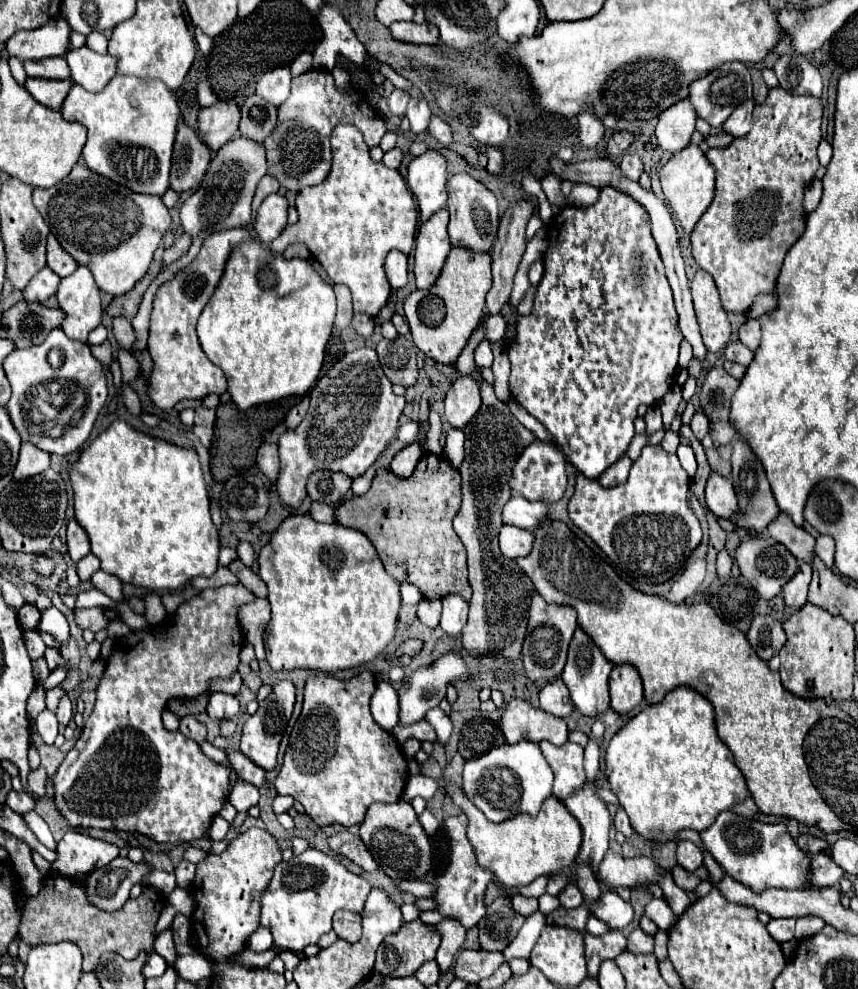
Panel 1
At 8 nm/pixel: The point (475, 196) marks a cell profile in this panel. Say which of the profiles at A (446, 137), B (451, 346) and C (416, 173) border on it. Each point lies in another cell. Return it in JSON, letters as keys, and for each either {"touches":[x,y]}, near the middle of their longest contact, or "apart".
{"A":"apart","B":{"touches":[471,248]},"C":{"touches":[446,191]}}

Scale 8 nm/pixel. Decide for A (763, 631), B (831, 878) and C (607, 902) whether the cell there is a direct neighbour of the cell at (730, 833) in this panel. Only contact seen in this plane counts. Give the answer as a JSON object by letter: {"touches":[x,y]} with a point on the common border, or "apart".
{"A":"apart","B":{"touches":[810,871]},"C":"apart"}

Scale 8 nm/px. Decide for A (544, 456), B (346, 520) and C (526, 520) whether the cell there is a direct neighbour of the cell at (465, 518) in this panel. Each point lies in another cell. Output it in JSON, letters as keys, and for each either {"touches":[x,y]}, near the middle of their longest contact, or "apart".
{"A":{"touches":[514,465]},"B":{"touches":[460,538]},"C":{"touches":[502,508]}}

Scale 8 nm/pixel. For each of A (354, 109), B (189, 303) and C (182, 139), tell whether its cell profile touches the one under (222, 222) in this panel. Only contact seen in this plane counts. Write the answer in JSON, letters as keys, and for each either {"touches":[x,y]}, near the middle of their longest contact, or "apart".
{"A":{"touches":[265,158]},"B":{"touches":[228,229]},"C":{"touches":[206,171]}}

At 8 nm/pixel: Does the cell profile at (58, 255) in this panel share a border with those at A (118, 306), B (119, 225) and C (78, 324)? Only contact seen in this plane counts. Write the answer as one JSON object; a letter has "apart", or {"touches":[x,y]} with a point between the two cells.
{"A":"apart","B":{"touches":[64,248]},"C":{"touches":[70,274]}}

